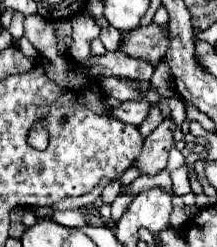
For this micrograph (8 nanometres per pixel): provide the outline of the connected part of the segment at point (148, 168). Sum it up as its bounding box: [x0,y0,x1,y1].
[134,119,174,175]

